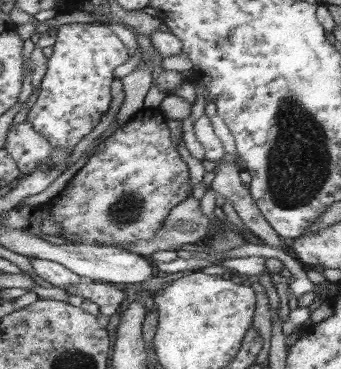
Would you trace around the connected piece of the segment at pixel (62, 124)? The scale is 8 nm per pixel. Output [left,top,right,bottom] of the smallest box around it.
[27,23,131,149]

